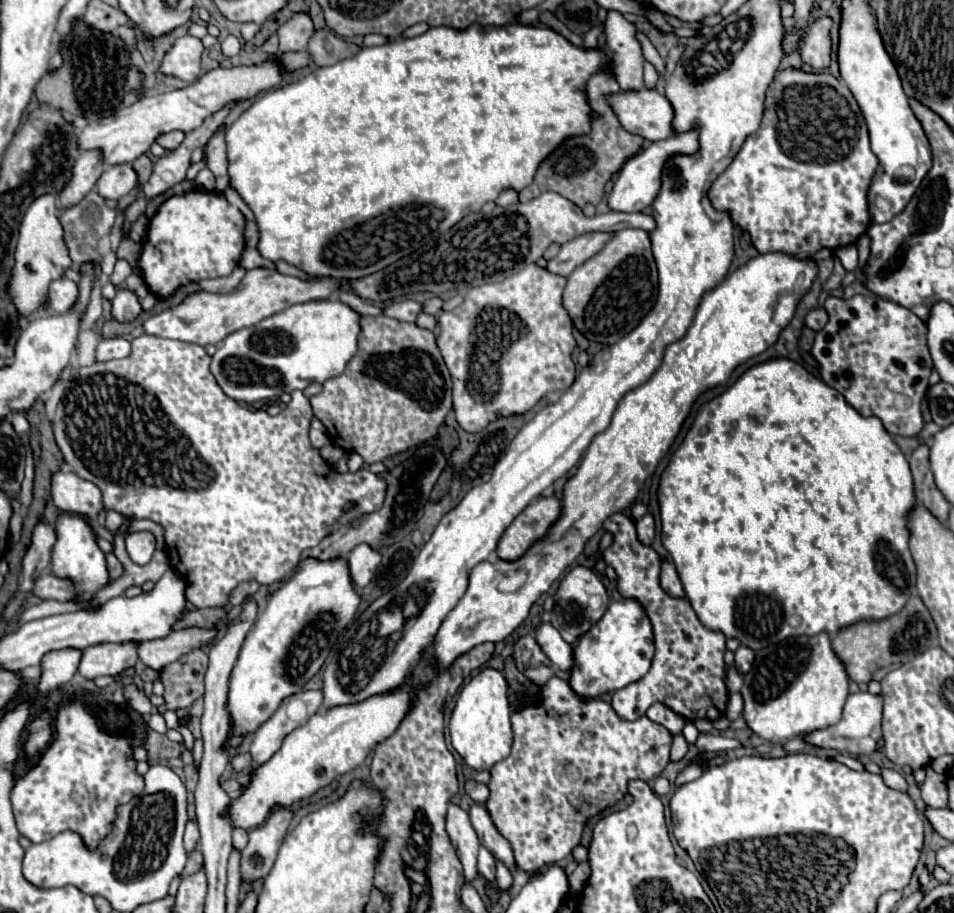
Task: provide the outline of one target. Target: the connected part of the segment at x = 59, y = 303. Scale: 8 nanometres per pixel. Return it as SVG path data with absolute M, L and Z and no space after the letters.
M59 279L51 283L49 295L47 295L47 305L53 313L67 313L79 297L79 285L71 279Z

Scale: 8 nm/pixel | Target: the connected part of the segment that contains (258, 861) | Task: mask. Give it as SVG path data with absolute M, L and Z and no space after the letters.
M275 809L265 825L249 831L249 843L241 853L241 877L245 883L251 885L271 871L291 819L293 813L289 809Z

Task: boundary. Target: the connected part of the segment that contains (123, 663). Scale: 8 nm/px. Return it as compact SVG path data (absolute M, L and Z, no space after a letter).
M139 641L91 645L83 651L79 673L87 679L97 679L99 675L117 675L121 669L139 661L137 647Z

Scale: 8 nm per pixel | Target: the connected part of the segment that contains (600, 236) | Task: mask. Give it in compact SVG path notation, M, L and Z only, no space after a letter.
M591 231L591 233L579 235L577 239L561 247L559 255L547 263L547 271L569 277L575 267L579 267L583 261L599 253L613 235L615 233L603 233L603 231Z

